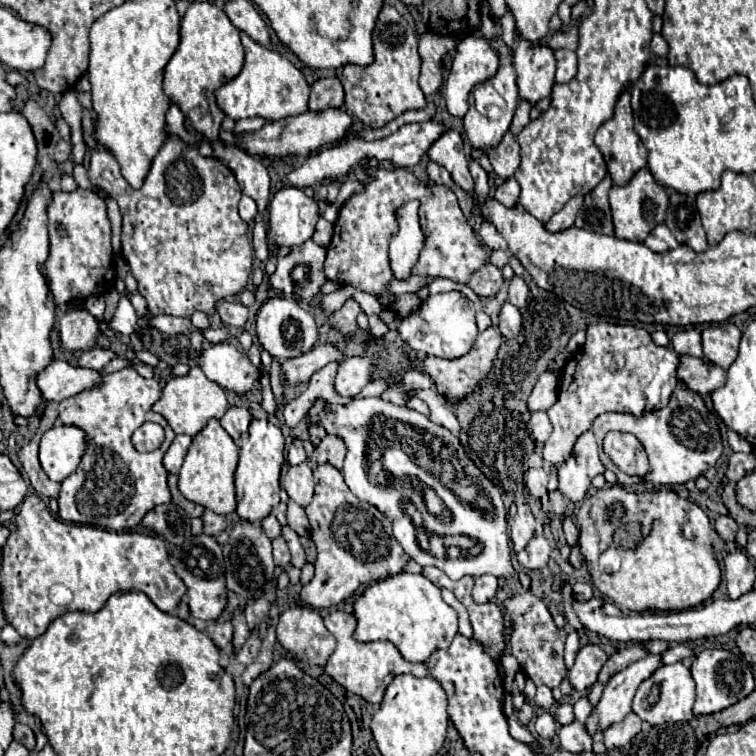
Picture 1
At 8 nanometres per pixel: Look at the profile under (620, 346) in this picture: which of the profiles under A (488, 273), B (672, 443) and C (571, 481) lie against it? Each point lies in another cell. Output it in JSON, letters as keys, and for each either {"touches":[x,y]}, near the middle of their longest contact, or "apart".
{"A":"apart","B":{"touches":[633,414]},"C":{"touches":[574,448]}}

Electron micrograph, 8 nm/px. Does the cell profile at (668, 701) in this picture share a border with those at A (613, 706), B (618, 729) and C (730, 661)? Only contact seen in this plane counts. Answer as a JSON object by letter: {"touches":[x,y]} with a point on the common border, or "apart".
{"A":{"touches":[640,684]},"B":{"touches":[637,715]},"C":{"touches":[695,689]}}

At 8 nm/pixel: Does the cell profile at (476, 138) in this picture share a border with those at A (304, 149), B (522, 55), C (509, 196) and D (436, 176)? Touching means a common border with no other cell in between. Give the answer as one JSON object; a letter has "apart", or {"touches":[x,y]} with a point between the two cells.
{"A":"apart","B":{"touches":[515,77]},"C":"apart","D":"apart"}

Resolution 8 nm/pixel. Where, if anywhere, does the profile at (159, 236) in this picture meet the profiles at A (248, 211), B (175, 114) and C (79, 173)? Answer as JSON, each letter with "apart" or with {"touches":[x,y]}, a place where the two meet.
{"A":{"touches":[240,215]},"B":{"touches":[183,140]},"C":{"touches":[89,178]}}

